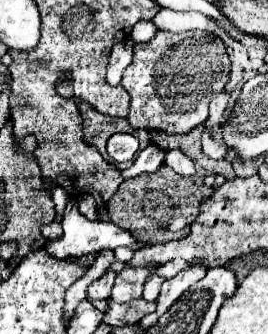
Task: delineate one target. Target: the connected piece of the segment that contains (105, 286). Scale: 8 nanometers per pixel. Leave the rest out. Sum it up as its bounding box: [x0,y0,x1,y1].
[87,271,115,299]

